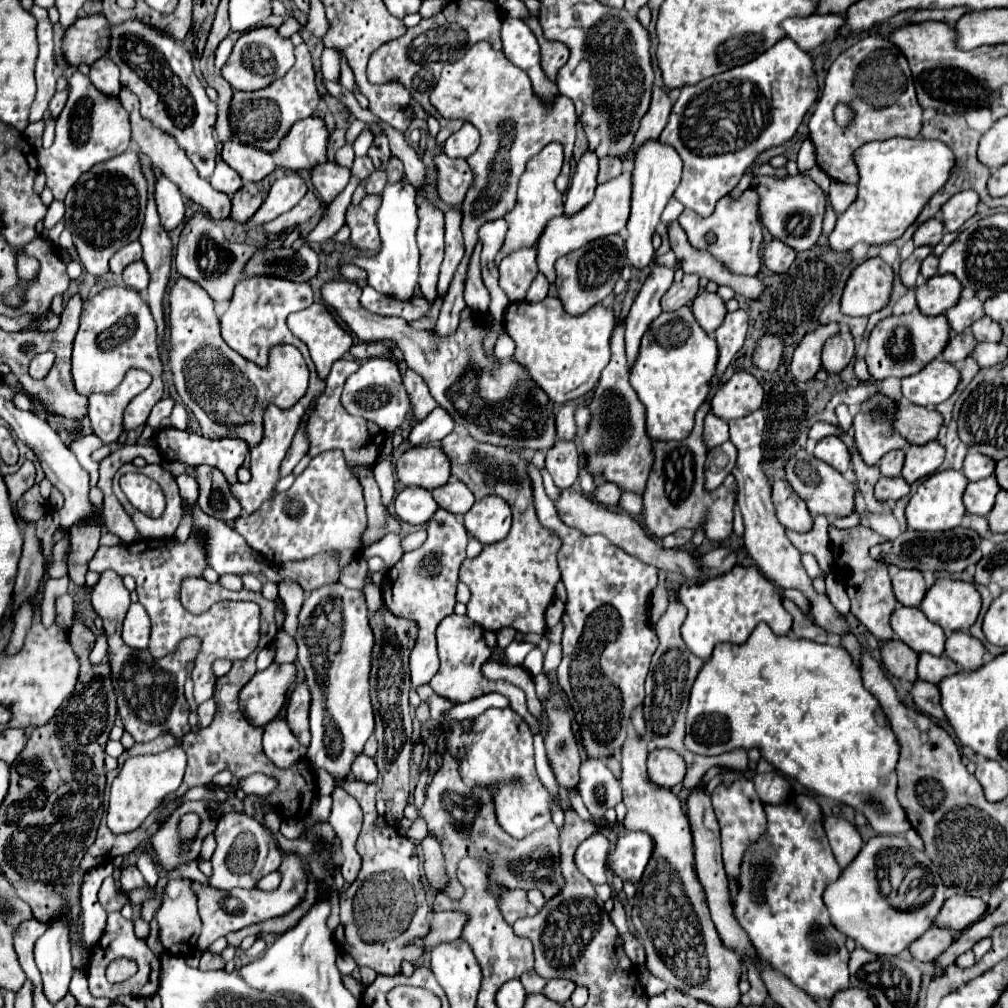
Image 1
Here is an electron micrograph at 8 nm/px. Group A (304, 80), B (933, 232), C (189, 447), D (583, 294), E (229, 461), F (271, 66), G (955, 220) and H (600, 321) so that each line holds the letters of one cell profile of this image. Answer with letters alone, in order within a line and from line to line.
A
B
C E
D
F
G
H

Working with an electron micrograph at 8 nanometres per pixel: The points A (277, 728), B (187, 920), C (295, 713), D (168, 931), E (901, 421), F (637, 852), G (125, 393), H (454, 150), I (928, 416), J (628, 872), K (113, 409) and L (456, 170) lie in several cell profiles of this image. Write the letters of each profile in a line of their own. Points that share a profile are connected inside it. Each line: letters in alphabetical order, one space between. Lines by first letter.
A
B D
C
E I
F J
G K
H
L

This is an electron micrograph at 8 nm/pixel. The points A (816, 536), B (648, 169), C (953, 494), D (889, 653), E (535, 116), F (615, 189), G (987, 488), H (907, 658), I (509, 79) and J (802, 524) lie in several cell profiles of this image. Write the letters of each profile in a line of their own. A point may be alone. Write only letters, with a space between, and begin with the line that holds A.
A
B
C
D H
E I
F
G
J

